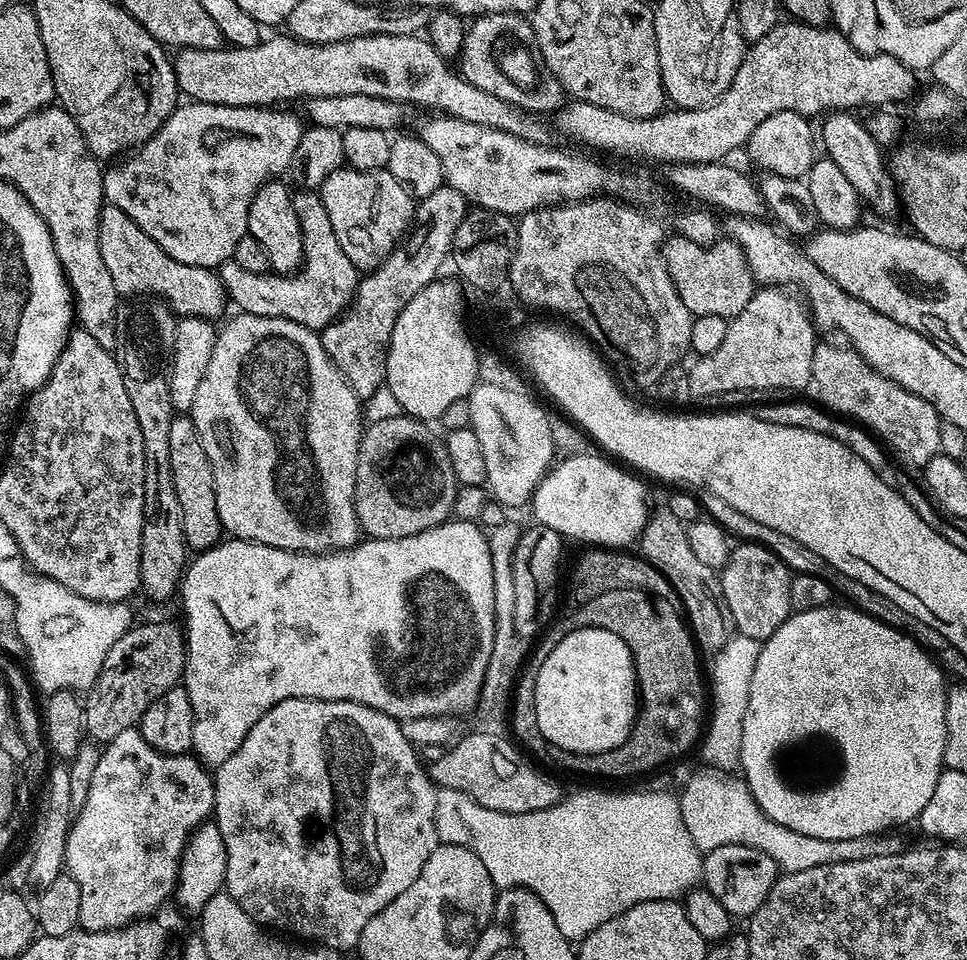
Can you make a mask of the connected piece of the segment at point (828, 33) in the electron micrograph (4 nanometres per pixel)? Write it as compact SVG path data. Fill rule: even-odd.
M787 23L776 24L769 32L767 29L757 40L751 41L728 89L706 108L676 108L671 110L672 112L661 110L655 116L638 117L623 116L621 112L594 106L585 100L569 99L554 113L555 131L585 144L588 148L597 148L600 152L609 152L612 156L629 156L632 160L641 156L644 160L657 160L660 166L718 164L728 158L731 152L736 152L739 148L741 151L754 134L754 130L762 126L762 122L766 122L770 114L797 112L800 116L815 118L816 115L819 117L829 112L860 110L856 108L876 110L881 106L896 106L892 104L913 99L917 91L917 73L907 68L898 58L884 55L865 56L856 52L851 42L832 26Z

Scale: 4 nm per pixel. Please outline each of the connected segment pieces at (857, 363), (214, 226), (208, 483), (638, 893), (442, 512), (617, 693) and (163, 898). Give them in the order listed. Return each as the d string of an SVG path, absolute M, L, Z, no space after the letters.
M817 343L812 363L811 399L841 417L851 418L879 437L893 453L896 451L902 459L916 466L922 466L930 462L930 458L941 455L941 419L936 408L918 398L918 394L910 394L910 390L874 371L847 343L839 343Z
M199 102L181 103L145 144L127 159L117 159L113 168L103 169L105 201L138 222L138 226L146 230L170 258L186 262L186 266L219 269L232 259L234 246L248 235L250 202L256 191L269 180L283 177L283 172L285 175L292 167L294 150L302 140L306 124L299 115L279 111L282 110L276 106L235 108Z
M176 414L170 426L170 470L174 474L174 486L178 490L178 502L184 511L184 542L189 549L203 550L221 543L222 529L218 518L218 502L214 494L212 467L202 450L198 430L191 415Z
M446 788L436 789L436 833L440 839L440 844L453 844L468 848L478 858L482 858L482 866L490 874L493 884L497 889L505 888L529 888L538 898L542 898L544 905L554 914L554 922L558 922L558 930L567 940L579 942L598 930L602 922L610 922L622 910L630 910L630 906L641 904L647 900L676 900L683 897L689 890L697 887L702 880L702 853L698 846L694 846L694 838L690 838L690 833L686 830L686 822L682 822L682 810L679 799L672 792L599 792L596 788L588 788L585 792L576 792L573 796L565 795L560 803L537 812L527 812L526 814L506 814L498 810L486 810L486 806L478 806L474 798L464 796L462 790L448 790Z
M401 414L394 418L382 418L382 422L368 424L363 429L360 437L360 449L358 450L358 462L356 463L356 517L360 519L360 530L365 537L373 540L385 540L386 538L410 538L410 534L418 534L422 530L430 530L434 526L444 523L452 516L452 507L456 497L456 475L448 461L446 446L443 439L431 432L429 425L423 420L415 420L407 414Z
M591 626L564 632L562 642L538 665L534 710L538 730L563 752L593 756L626 742L638 715L637 664L611 627Z
M139 727L127 728L118 734L118 738L107 741L103 745L98 767L94 770L94 778L90 778L90 790L86 794L86 802L75 813L66 838L66 854L64 866L72 875L74 882L78 882L78 891L82 894L82 902L78 909L80 928L86 932L109 932L112 928L124 928L133 920L151 917L163 906L175 893L180 878L180 855L184 852L184 845L189 835L196 831L201 824L205 823L213 815L214 806L214 776L205 765L196 759L195 755L185 754L171 756L165 752L154 750L146 738L142 738Z

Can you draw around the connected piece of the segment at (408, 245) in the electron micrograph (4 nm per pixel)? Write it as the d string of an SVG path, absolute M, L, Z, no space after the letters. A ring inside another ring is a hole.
M447 186L434 190L429 196L419 197L412 223L396 249L373 272L359 277L348 307L319 333L326 354L361 401L368 400L374 390L385 387L394 322L398 322L398 314L406 310L406 302L441 275L440 267L449 263L452 254L454 234L469 211L469 201L458 194L458 190Z

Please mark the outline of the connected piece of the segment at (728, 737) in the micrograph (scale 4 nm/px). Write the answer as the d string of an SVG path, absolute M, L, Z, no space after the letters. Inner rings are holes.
M736 634L726 642L723 649L715 653L716 661L712 664L712 684L710 680L710 716L712 712L712 725L708 728L708 733L703 733L704 756L709 760L709 765L720 770L732 770L739 765L740 751L742 750L742 722L746 714L746 702L750 698L750 678L754 678L754 666L758 662L761 641L754 638L746 638Z

